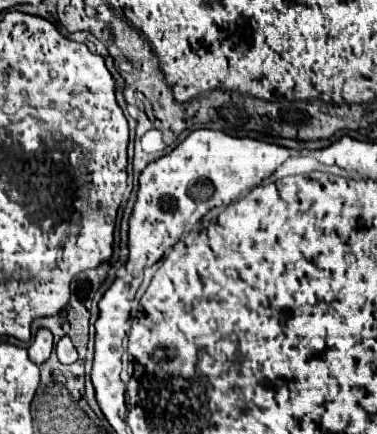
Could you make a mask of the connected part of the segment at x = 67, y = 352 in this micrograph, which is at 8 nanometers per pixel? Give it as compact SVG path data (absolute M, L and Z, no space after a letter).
M63 336L59 342L57 342L57 358L61 364L73 364L79 356L77 356L77 350L75 346L71 344L69 336Z

